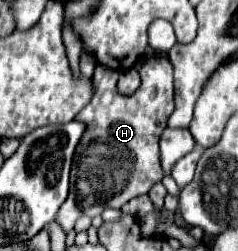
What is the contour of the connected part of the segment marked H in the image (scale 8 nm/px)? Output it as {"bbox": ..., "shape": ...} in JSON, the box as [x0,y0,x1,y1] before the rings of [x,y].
{"bbox":[57,57,173,233],"shape":[[[147,57],[145,65],[141,67],[141,87],[129,95],[119,95],[119,101],[105,101],[105,65],[95,67],[93,83],[97,87],[91,103],[77,113],[77,121],[85,123],[85,133],[75,149],[73,165],[71,165],[71,191],[67,201],[57,213],[57,223],[63,227],[65,233],[69,233],[77,221],[77,217],[97,217],[103,213],[105,207],[121,209],[127,201],[133,197],[139,197],[147,193],[155,183],[161,181],[163,169],[161,169],[161,157],[159,157],[159,137],[163,129],[167,127],[167,119],[173,113],[173,67],[169,59],[165,57]]]}

